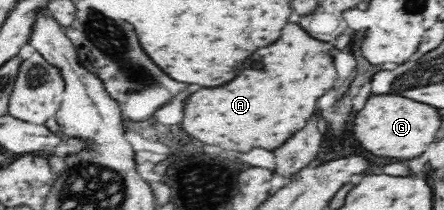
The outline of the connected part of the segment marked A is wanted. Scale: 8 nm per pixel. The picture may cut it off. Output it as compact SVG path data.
M287 24L275 44L255 50L247 58L235 80L217 88L201 88L185 100L183 130L203 144L215 144L223 150L279 148L297 130L305 128L307 116L315 112L317 98L337 82L333 60L325 54L331 48L331 42L319 42L297 24Z

